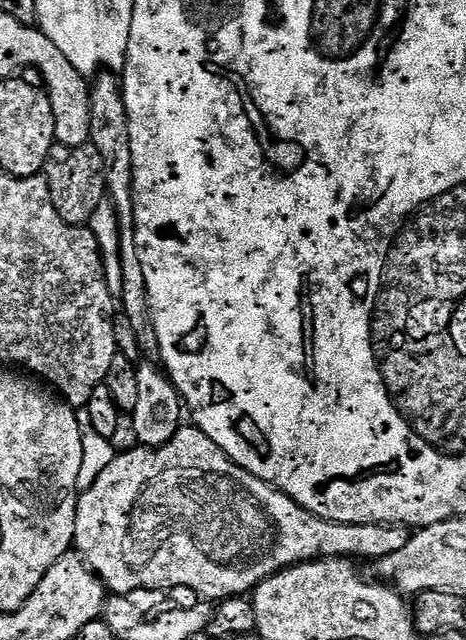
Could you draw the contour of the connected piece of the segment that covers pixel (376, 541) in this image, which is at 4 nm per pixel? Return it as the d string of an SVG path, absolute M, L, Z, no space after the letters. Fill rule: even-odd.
M182 426L174 434L174 438L170 442L166 442L163 446L158 449L155 448L145 448L143 446L137 446L133 448L130 452L121 452L116 454L113 460L100 474L97 476L97 480L93 482L90 487L79 493L78 499L76 501L76 525L74 526L74 548L78 553L80 560L84 562L94 573L95 577L104 585L105 589L109 593L115 594L117 596L126 596L131 592L142 590L145 588L148 591L158 591L160 589L171 589L178 590L178 588L189 588L192 592L197 592L197 597L203 598L208 602L223 602L229 598L240 598L245 594L251 593L255 589L257 584L262 583L266 578L270 578L275 574L275 572L280 572L283 568L292 568L296 564L306 564L310 560L318 560L321 558L357 558L356 556L361 556L364 560L369 560L369 562L375 562L386 558L386 554L398 554L398 550L402 550L402 546L406 546L410 532L409 529L405 528L402 524L335 524L329 520L322 520L310 514L304 508L300 508L296 505L295 500L291 500L290 497L285 496L283 492L276 491L275 488L270 488L268 485L263 484L261 480L253 480L252 475L249 472L243 472L242 469L232 462L229 456L223 452L215 444L212 439L208 437L207 434L201 432L199 428L195 426Z

